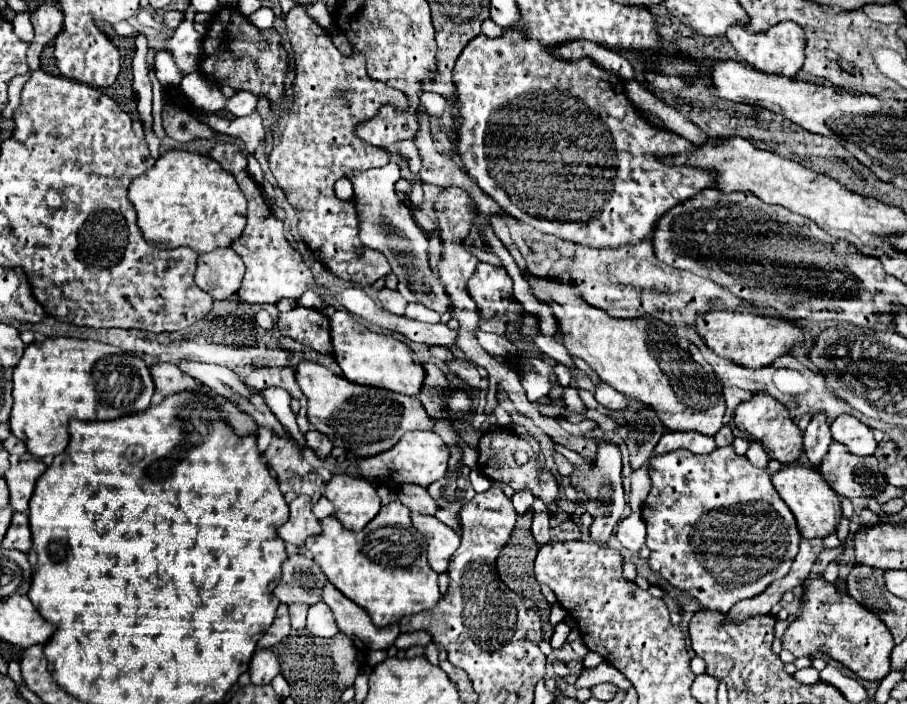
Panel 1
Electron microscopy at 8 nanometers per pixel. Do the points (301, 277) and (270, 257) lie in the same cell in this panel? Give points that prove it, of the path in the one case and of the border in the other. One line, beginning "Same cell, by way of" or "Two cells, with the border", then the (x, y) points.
Same cell, by way of (276, 277)

